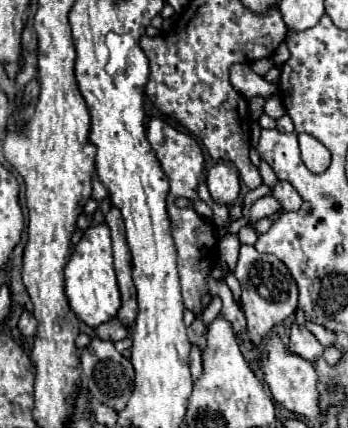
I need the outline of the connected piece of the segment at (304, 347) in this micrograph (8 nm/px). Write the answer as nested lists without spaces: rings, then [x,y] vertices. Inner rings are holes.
[[[295,323],[295,325],[291,325],[289,351],[301,355],[307,361],[315,361],[323,355],[323,345],[317,341],[317,337],[305,325]]]

